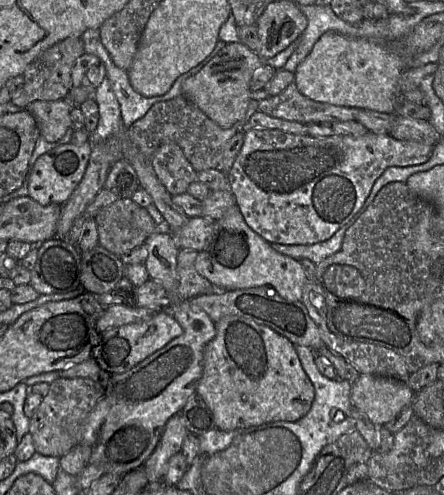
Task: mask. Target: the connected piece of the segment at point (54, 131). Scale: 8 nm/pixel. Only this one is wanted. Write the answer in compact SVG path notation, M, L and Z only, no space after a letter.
M66 98L56 101L37 100L30 103L25 110L36 120L40 136L47 142L57 142L72 125L72 107Z

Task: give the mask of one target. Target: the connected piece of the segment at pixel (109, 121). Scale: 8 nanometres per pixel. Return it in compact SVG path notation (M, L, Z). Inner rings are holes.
M107 77L96 88L93 96L99 108L99 121L90 142L103 142L109 136L116 136L124 127L120 105Z

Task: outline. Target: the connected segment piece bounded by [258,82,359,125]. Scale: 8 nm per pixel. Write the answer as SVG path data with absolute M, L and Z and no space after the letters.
M293 82L280 94L258 101L258 111L307 125L354 121L359 108L314 101L301 94Z

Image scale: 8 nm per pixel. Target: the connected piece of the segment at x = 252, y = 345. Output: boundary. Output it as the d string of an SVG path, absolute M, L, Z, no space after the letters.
M228 315L216 322L216 336L204 348L203 374L196 392L213 411L217 429L232 431L275 421L296 422L310 410L315 398L295 345L270 327L246 317Z

